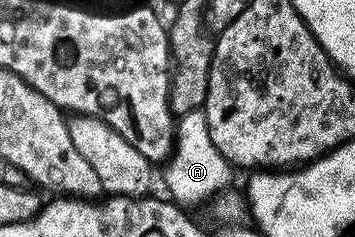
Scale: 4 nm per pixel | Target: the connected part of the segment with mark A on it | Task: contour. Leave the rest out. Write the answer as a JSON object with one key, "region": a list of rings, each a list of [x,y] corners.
{"region":[[[202,109],[189,111],[185,116],[178,118],[177,132],[173,138],[173,152],[166,162],[167,170],[163,173],[163,181],[172,198],[180,206],[192,207],[198,201],[206,202],[214,198],[215,194],[228,188],[233,172],[231,162],[226,161],[213,147],[213,139],[209,139],[209,123],[205,119]]]}

